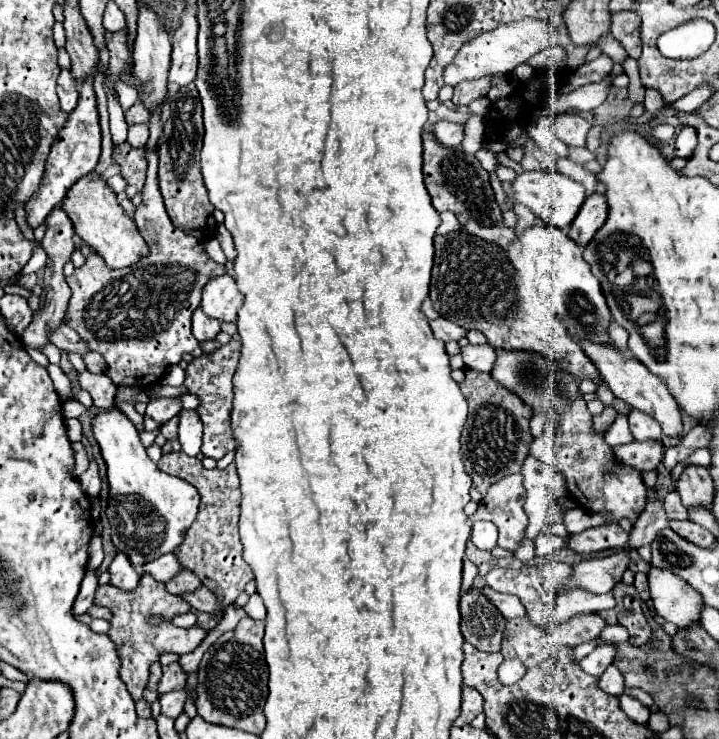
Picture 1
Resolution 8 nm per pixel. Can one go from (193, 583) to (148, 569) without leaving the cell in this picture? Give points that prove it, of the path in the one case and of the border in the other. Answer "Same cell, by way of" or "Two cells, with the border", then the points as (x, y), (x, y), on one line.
Two cells, with the border (165, 584), (166, 581), (170, 581), (170, 579), (172, 577), (175, 577), (183, 568)

